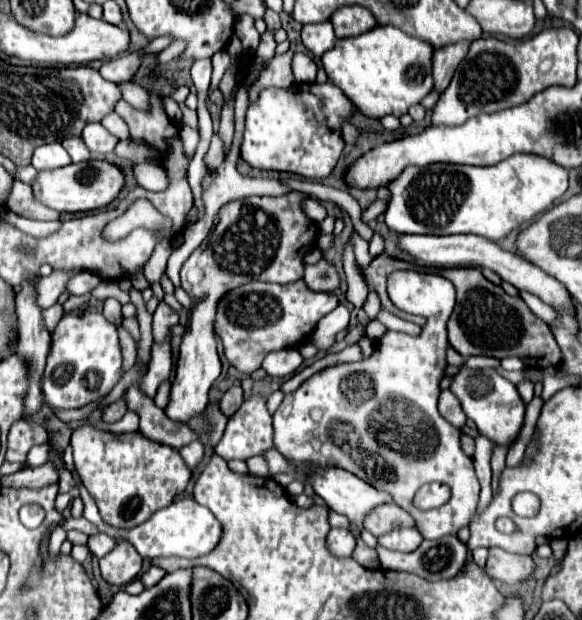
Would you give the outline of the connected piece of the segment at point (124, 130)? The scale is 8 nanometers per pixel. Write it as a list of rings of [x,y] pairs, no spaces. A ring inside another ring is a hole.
[[[109,113],[103,121],[101,121],[101,125],[103,127],[107,127],[115,137],[119,137],[119,139],[127,139],[129,137],[129,127],[127,127],[127,123],[117,115],[117,113]]]

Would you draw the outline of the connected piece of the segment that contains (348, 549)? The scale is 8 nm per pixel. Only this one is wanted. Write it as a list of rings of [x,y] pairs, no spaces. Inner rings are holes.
[[[331,529],[327,537],[327,549],[335,557],[351,557],[355,549],[355,537],[345,529]]]

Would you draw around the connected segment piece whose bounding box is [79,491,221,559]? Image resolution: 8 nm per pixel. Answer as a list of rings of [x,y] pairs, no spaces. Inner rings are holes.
[[[81,491],[79,493],[85,501],[85,517],[90,521],[101,533],[115,537],[115,539],[125,539],[129,541],[137,553],[141,557],[153,559],[153,557],[169,557],[169,555],[177,555],[177,557],[187,557],[187,559],[195,559],[201,555],[207,555],[209,551],[213,551],[221,539],[221,523],[217,521],[217,517],[203,505],[199,505],[193,499],[181,499],[181,501],[173,501],[169,507],[157,511],[149,521],[133,527],[133,529],[115,529],[103,520],[99,514],[94,499]]]

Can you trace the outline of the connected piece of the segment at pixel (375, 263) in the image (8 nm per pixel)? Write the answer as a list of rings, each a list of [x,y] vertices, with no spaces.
[[[381,253],[381,255],[377,255],[377,257],[375,257],[365,269],[361,269],[361,271],[363,271],[363,279],[365,279],[367,287],[369,287],[371,291],[375,291],[377,297],[381,299],[381,307],[383,307],[383,309],[387,309],[389,313],[393,313],[393,315],[397,315],[397,317],[401,317],[401,319],[407,319],[407,321],[411,321],[411,323],[425,325],[425,319],[423,319],[423,317],[415,317],[415,315],[403,313],[403,311],[399,311],[399,309],[387,299],[387,295],[385,295],[387,277],[389,277],[393,271],[397,271],[397,269],[409,269],[409,263],[407,263],[407,261],[401,261],[401,259],[393,259],[393,257],[389,257],[387,253]]]

